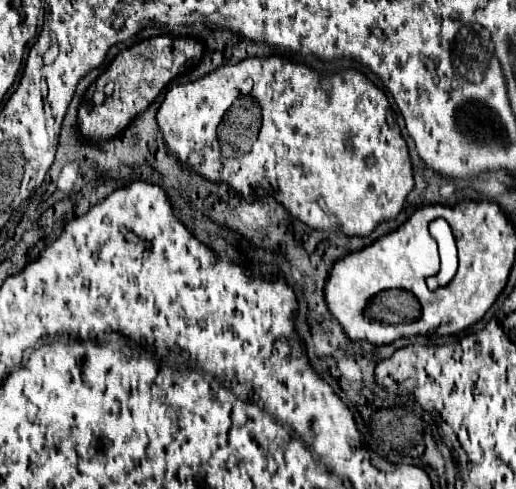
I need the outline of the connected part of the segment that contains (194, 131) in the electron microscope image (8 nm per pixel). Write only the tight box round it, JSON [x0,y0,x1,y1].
[157,56,413,236]

